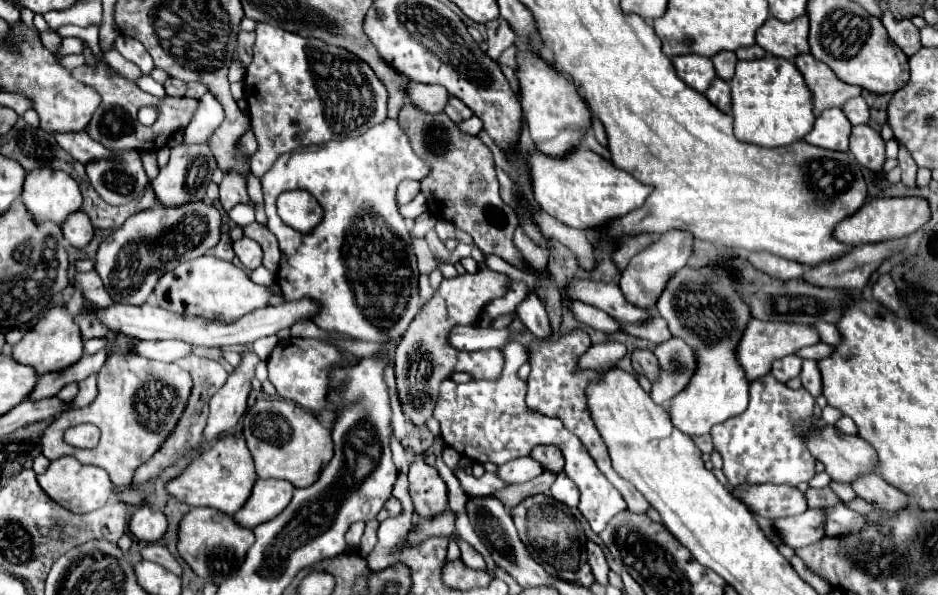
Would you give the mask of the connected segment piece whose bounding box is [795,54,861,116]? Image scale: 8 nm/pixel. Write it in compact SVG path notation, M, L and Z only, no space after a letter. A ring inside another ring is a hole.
M811 54L797 56L795 66L803 74L809 90L813 92L815 116L821 116L821 112L827 108L843 106L849 98L855 98L861 94L859 86L851 86L851 84L841 82L827 64L815 60Z

